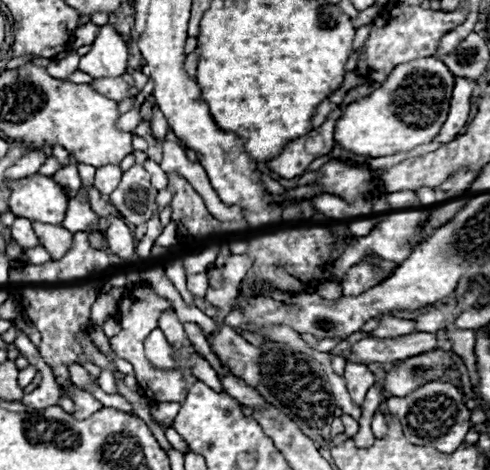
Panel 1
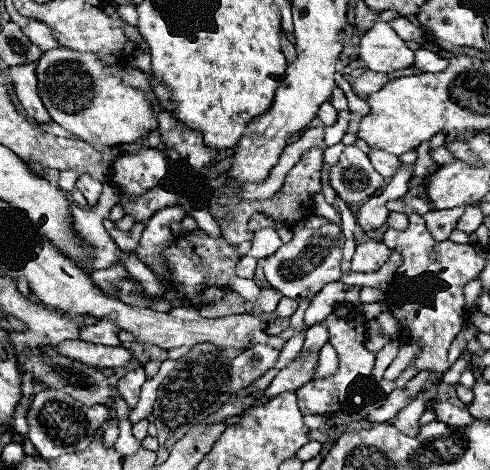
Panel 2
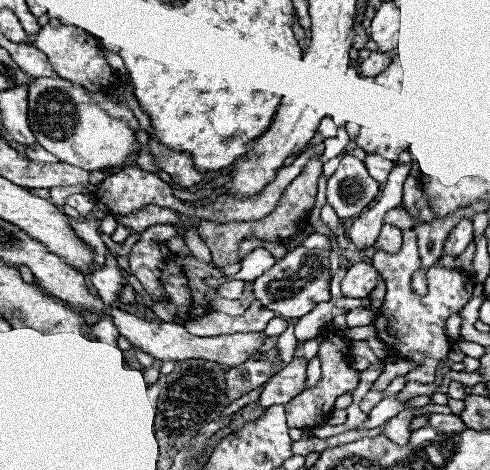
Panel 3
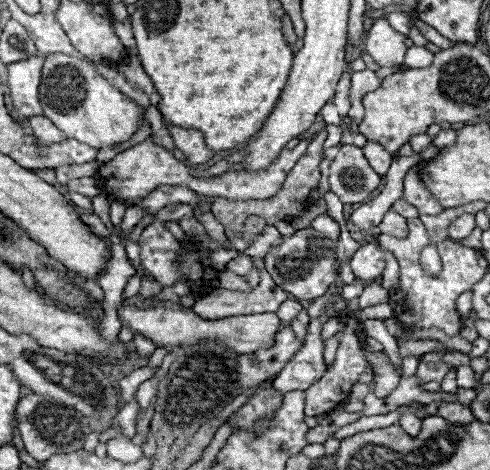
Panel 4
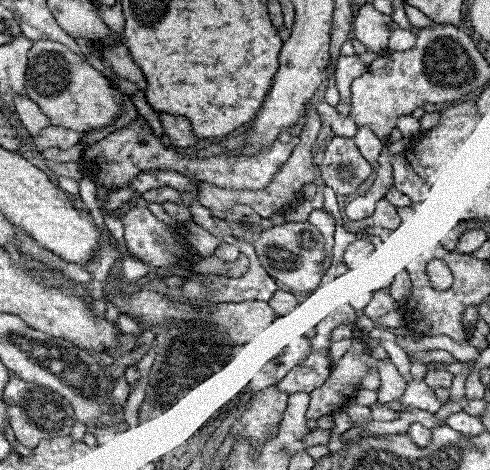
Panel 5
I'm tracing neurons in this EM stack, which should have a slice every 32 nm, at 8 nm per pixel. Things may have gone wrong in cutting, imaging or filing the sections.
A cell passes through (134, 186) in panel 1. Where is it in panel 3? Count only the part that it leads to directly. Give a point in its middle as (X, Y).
(349, 188)

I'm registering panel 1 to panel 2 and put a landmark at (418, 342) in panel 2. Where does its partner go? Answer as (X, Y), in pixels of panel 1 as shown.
(70, 327)

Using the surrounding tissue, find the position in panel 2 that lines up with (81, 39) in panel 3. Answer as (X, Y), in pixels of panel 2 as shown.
(94, 10)

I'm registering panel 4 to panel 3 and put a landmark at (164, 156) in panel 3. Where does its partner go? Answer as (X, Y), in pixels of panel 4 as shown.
(177, 133)

